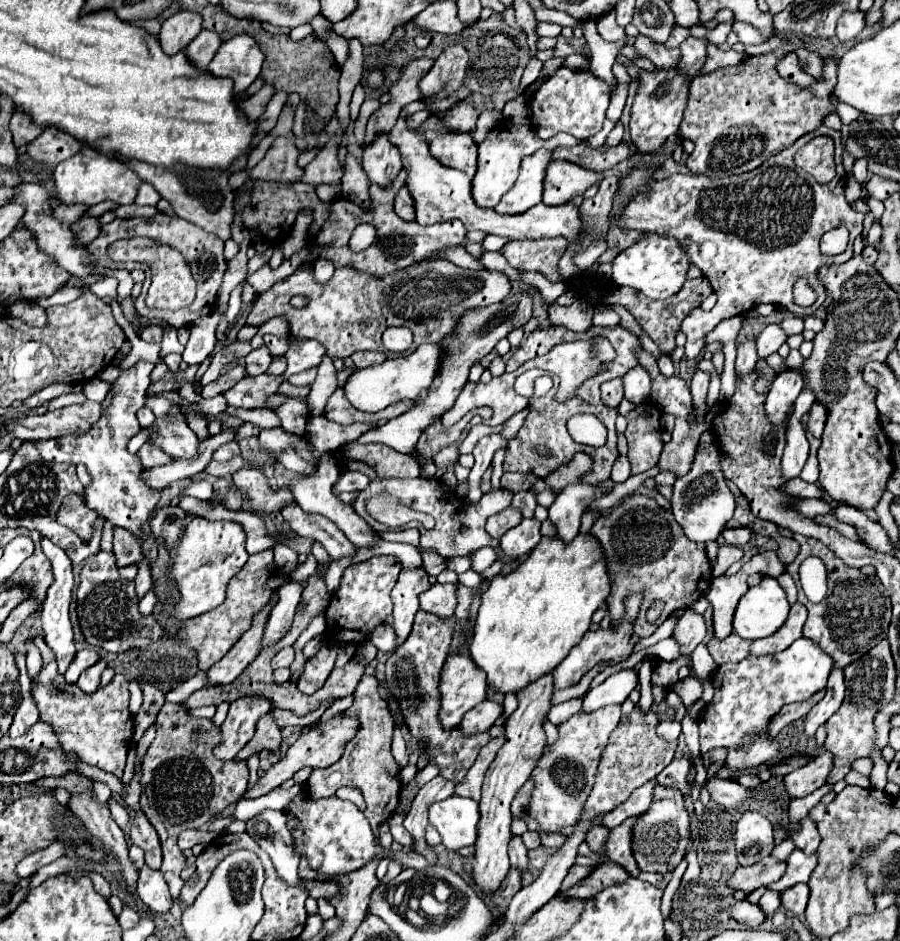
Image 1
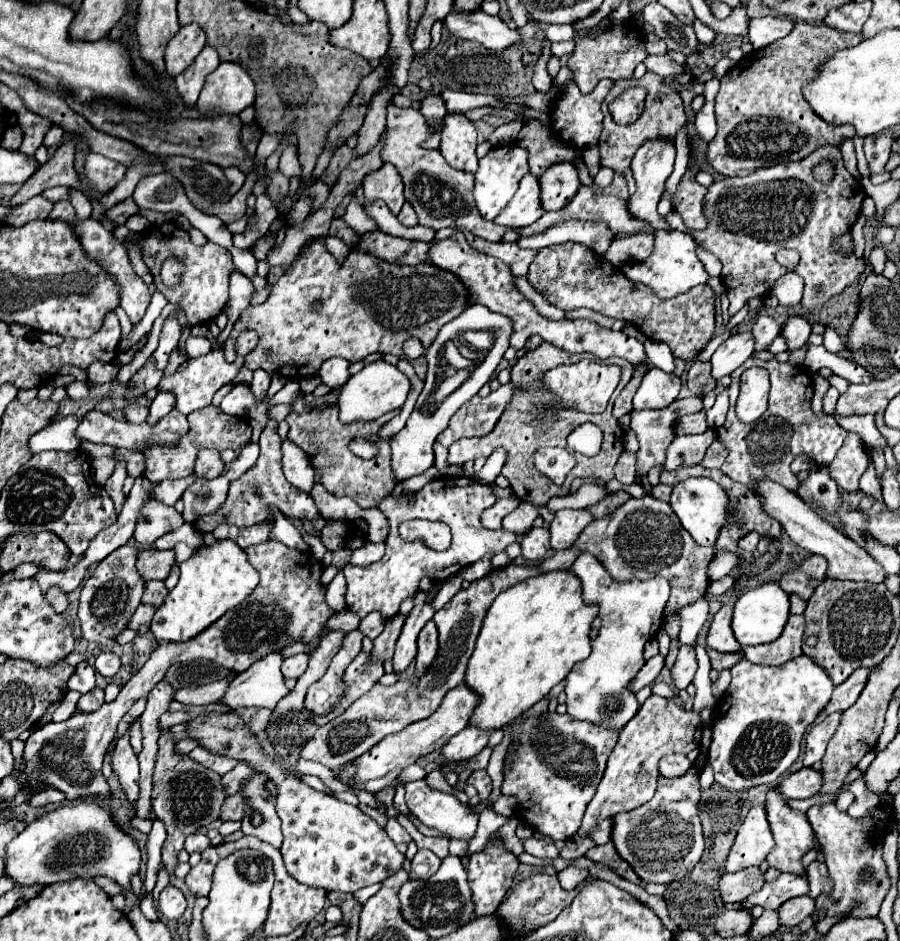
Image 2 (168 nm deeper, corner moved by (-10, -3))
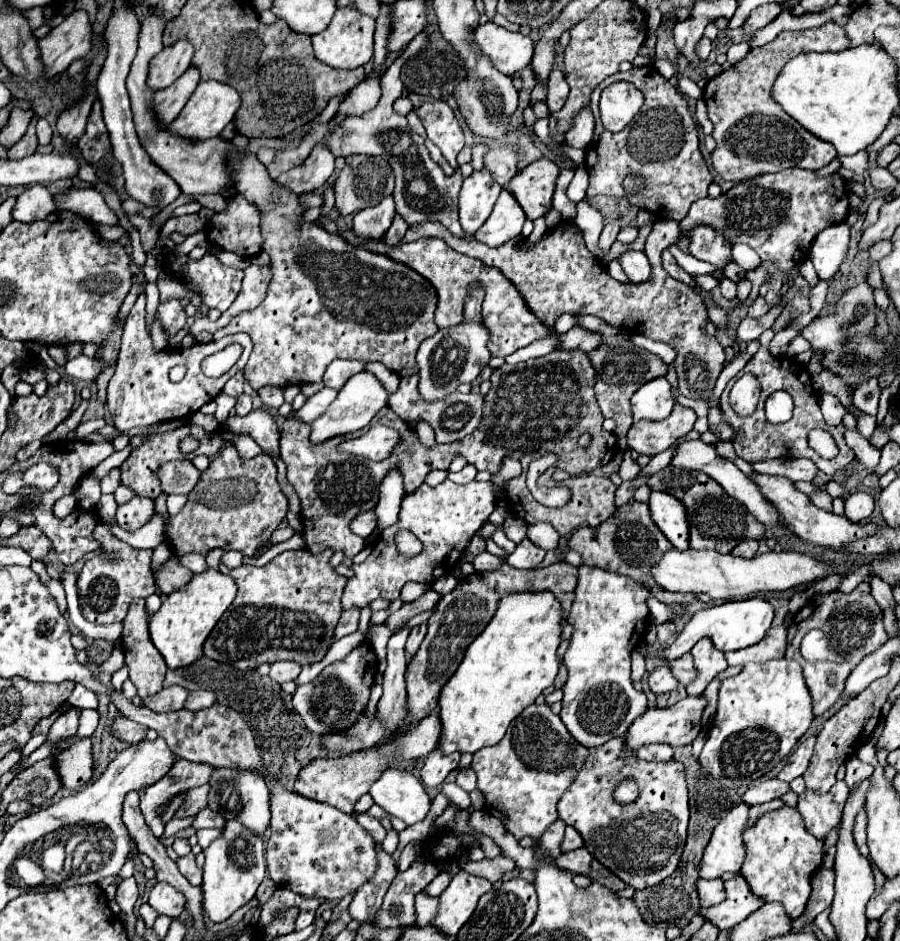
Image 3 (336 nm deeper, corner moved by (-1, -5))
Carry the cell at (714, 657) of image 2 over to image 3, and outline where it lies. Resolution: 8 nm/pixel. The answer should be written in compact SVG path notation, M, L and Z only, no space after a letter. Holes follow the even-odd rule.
M687 653L687 655L683 655L683 657L675 659L675 661L669 661L669 669L675 675L675 679L679 683L683 683L683 685L687 685L689 681L693 681L695 679L695 673L697 673L695 667L693 667L691 653Z

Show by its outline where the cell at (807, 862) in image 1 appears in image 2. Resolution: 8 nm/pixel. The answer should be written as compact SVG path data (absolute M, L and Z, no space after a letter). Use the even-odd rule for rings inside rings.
M782 873L774 883L764 883L764 887L744 899L744 909L752 909L754 905L760 905L764 909L778 909L784 901L806 895L808 893L808 877L806 875L792 875Z

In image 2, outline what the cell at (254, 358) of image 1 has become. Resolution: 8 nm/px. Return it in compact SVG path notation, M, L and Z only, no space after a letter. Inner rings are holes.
M254 371L254 379L250 383L250 389L256 395L256 399L264 399L268 393L268 387L270 387L270 375L264 371Z

